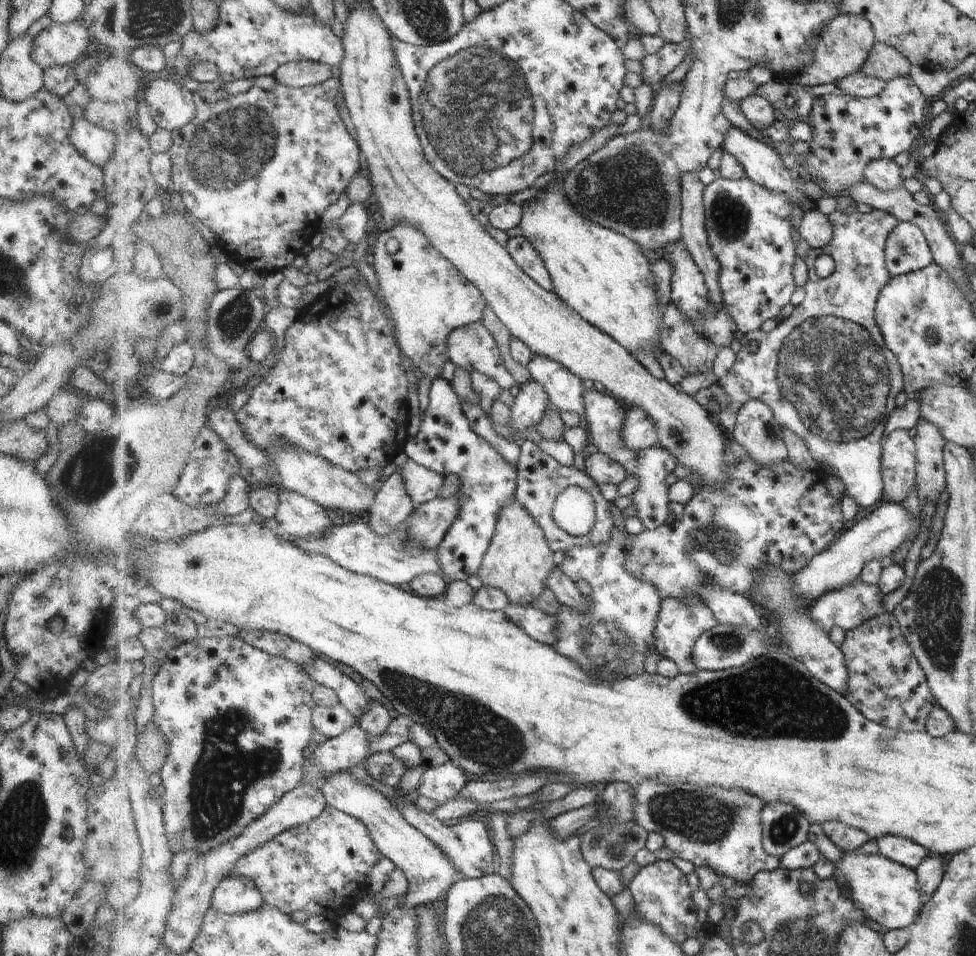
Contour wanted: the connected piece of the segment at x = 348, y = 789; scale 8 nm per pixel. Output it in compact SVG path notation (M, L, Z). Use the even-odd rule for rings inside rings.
M340 770L328 779L323 792L329 805L362 820L363 824L368 826L370 837L383 856L390 858L402 870L408 880L409 891L399 904L401 908L413 909L425 903L432 904L447 898L447 893L458 881L460 870L446 852L423 832L419 832L419 829L416 829L383 793L353 777L351 770Z

